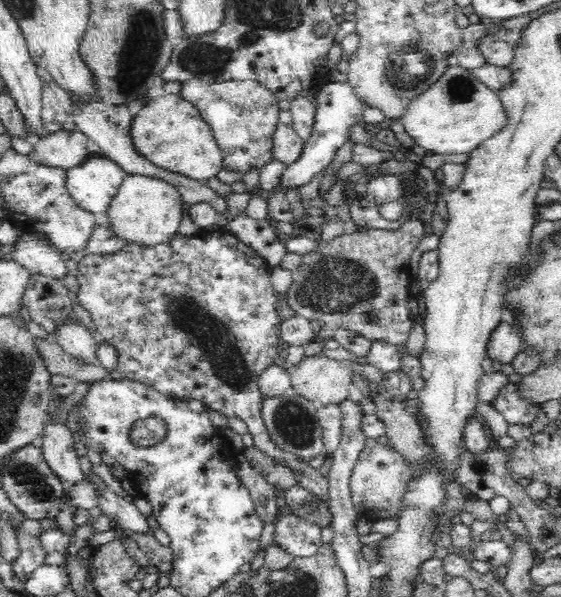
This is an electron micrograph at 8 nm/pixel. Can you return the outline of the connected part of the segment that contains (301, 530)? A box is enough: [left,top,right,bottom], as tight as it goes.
[272,514,323,558]

